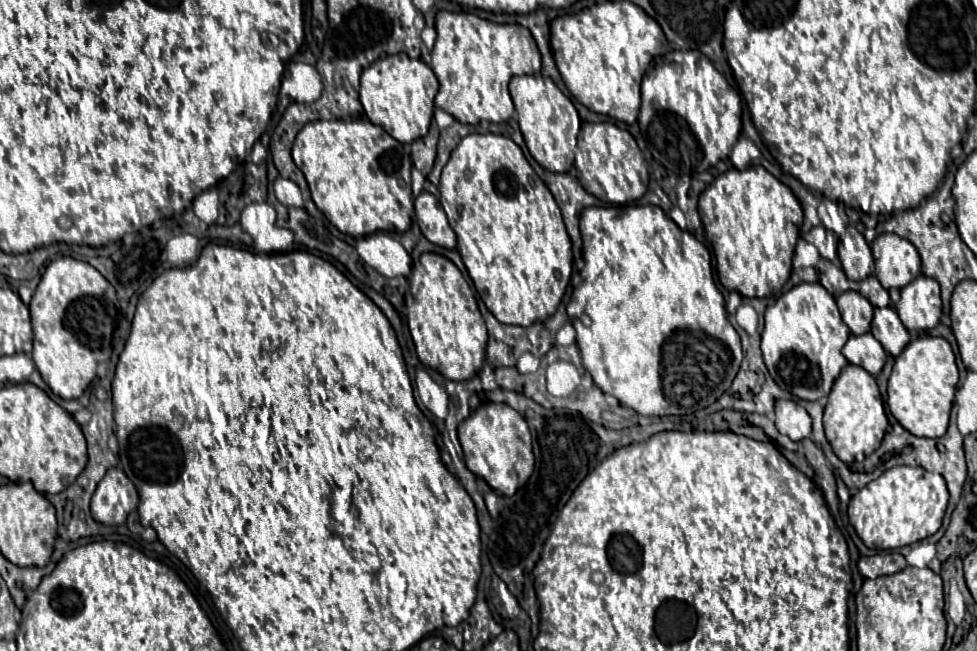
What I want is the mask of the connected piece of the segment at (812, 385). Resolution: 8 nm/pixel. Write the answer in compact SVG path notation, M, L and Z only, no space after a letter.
M802 282L802 284L794 286L790 292L782 294L774 306L768 306L764 318L766 318L766 324L764 324L764 332L762 332L762 352L764 352L766 368L768 368L770 376L774 378L774 382L782 390L786 386L788 392L792 392L794 396L798 396L802 400L826 398L832 390L834 380L840 376L842 368L848 364L848 360L842 356L842 346L846 344L850 330L840 318L834 296L830 296L826 292L826 288L822 288L820 284Z

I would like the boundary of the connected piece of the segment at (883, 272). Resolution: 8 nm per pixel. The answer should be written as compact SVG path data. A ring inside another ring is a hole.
M880 234L872 242L872 254L876 276L886 290L904 288L920 274L918 250L896 234Z

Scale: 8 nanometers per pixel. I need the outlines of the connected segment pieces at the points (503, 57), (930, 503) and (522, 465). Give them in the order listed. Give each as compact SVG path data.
M440 10L436 14L436 44L432 48L432 70L440 82L440 90L434 98L436 106L452 114L462 124L476 126L480 120L488 122L506 122L514 114L514 104L508 91L508 82L512 76L536 74L541 71L541 56L528 28L520 24L496 24L478 18L476 14L466 12L448 12Z
M894 466L852 496L848 516L868 548L894 550L936 534L942 526L946 504L948 488L940 474L930 474L924 468L914 466Z
M486 402L458 426L458 440L462 444L462 458L468 470L484 478L490 488L504 496L514 496L532 475L535 457L532 435L526 420L508 404Z

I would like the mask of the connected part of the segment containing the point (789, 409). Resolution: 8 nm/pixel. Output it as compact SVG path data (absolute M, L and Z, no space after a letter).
M776 400L774 424L780 434L798 442L812 434L812 420L808 412L794 400Z

